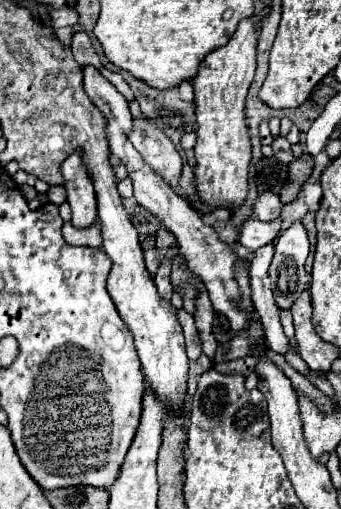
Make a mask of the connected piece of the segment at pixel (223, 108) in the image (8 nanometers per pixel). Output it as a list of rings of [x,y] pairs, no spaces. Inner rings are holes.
[[[255,16],[239,22],[229,42],[209,52],[191,80],[195,90],[195,118],[197,118],[197,144],[195,144],[195,186],[203,202],[211,206],[239,206],[247,196],[247,168],[251,160],[251,142],[245,122],[245,98],[249,84],[255,76],[257,54],[257,24]]]

